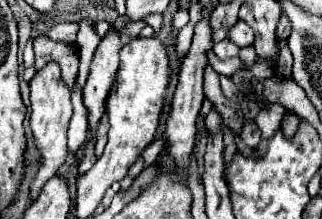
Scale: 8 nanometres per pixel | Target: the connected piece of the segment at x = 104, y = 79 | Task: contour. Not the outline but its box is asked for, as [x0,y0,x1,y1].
[71,28,121,168]

